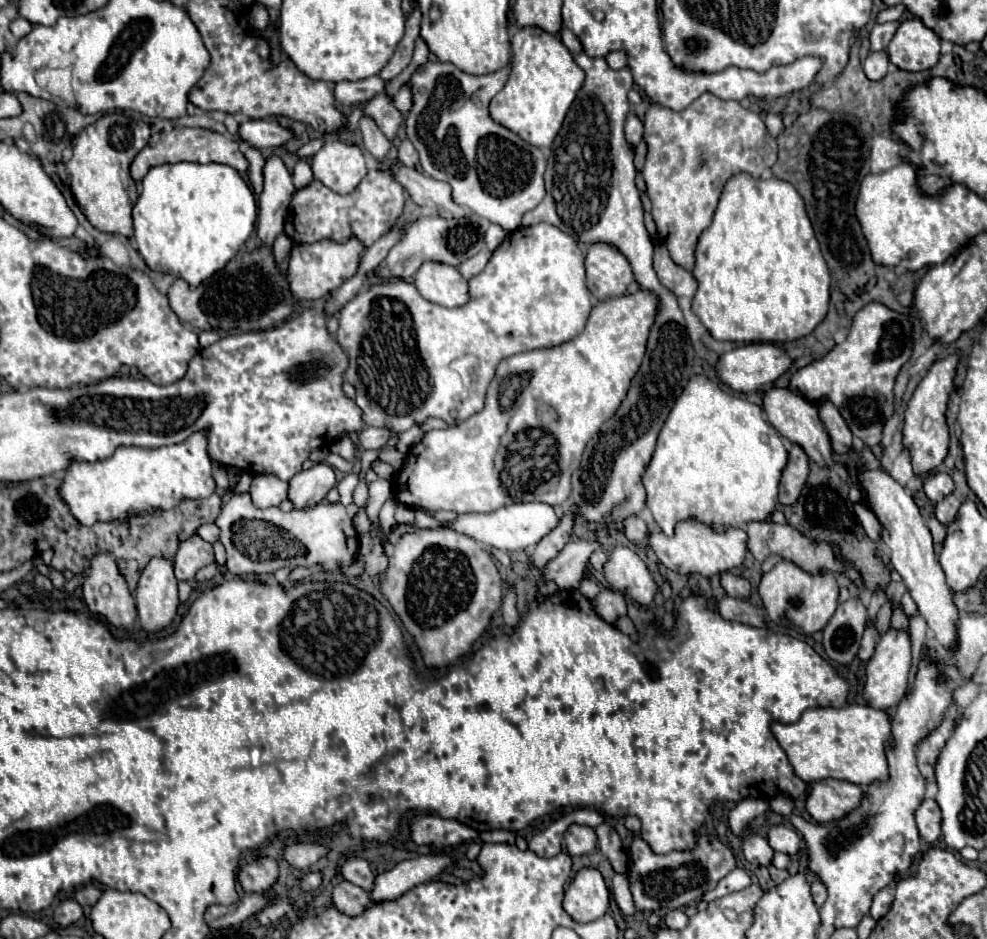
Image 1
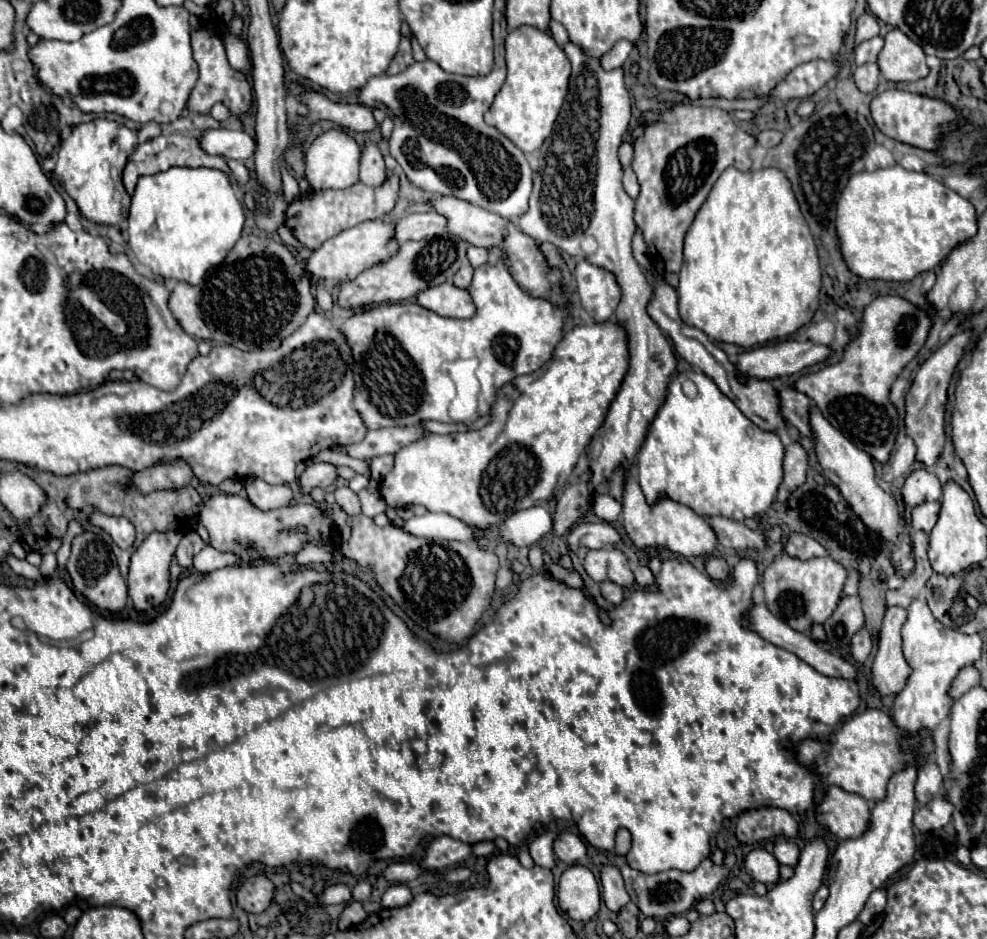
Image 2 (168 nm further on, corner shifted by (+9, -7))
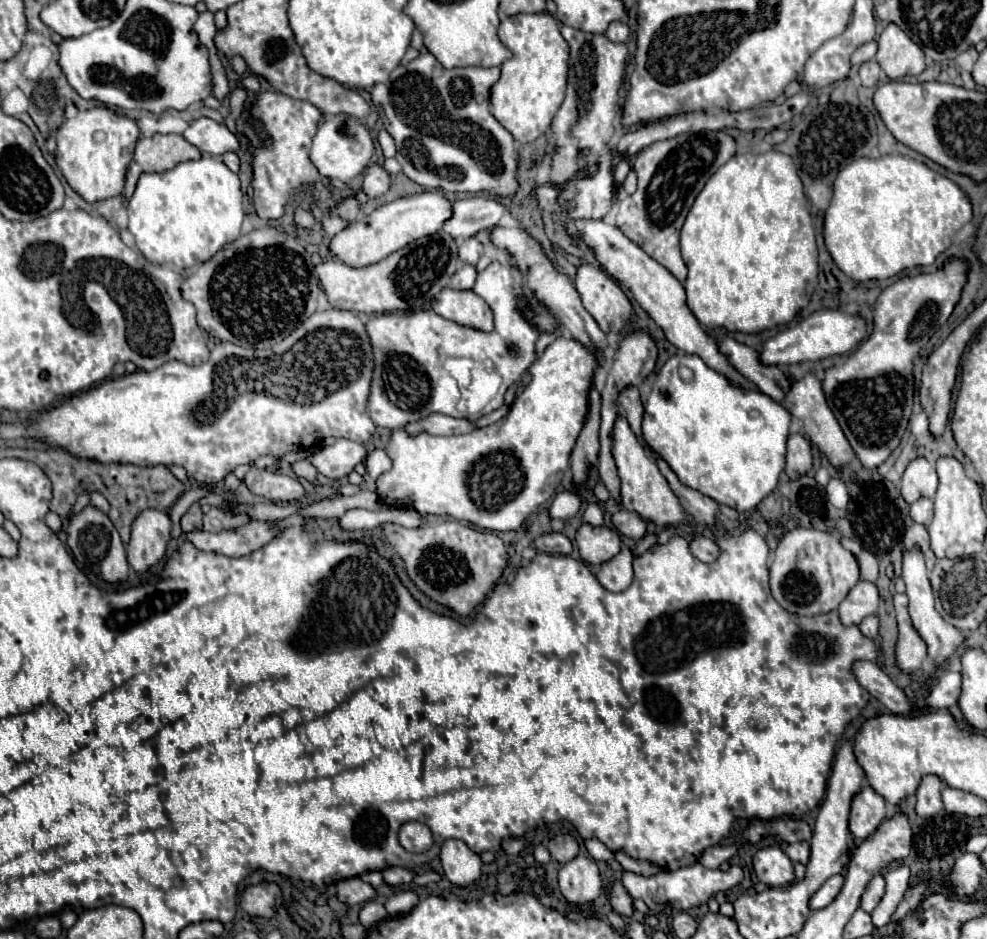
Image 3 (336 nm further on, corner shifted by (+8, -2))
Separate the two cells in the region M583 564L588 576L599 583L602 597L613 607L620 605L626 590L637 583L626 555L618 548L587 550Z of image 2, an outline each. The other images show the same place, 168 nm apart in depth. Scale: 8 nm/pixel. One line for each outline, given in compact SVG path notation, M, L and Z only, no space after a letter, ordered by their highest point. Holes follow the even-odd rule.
M618 548L587 550L583 564L588 576L596 583L612 581L625 591L632 589L634 583L637 583L626 555Z
M604 581L599 583L602 597L610 603L613 607L620 605L626 598L626 591L620 585L612 583L612 581Z

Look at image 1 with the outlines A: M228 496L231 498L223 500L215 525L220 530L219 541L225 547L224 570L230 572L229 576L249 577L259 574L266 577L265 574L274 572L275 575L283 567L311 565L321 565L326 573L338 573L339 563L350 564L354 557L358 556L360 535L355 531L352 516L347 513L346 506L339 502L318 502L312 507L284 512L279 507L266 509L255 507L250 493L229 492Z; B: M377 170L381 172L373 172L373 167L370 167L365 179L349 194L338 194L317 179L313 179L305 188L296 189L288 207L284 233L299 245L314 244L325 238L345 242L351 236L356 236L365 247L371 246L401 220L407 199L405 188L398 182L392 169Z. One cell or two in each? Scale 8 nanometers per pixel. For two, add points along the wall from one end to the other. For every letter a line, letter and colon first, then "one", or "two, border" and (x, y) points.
A: one
B: one

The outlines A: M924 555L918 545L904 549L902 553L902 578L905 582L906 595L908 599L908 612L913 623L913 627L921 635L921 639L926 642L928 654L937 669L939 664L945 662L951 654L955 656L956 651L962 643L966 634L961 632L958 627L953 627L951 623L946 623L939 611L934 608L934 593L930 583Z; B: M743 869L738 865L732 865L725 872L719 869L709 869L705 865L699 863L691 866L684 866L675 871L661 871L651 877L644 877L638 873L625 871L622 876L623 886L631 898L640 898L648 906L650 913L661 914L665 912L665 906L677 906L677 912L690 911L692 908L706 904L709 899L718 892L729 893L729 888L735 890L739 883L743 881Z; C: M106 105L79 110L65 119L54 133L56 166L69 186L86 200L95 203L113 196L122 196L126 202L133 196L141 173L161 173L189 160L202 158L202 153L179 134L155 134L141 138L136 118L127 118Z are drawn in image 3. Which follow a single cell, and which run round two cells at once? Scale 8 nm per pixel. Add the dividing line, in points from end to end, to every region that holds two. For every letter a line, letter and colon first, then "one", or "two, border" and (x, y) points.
A: one
B: one
C: two, border (138, 140), (126, 167), (121, 195)

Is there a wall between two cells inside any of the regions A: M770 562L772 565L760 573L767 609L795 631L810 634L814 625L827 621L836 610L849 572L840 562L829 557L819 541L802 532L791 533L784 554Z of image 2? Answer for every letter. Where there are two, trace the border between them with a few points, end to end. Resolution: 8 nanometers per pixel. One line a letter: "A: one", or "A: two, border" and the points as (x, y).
A: two, border (784, 554), (800, 559), (813, 556), (828, 556)

